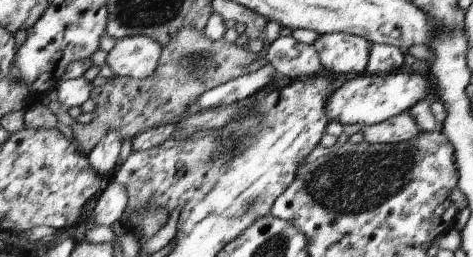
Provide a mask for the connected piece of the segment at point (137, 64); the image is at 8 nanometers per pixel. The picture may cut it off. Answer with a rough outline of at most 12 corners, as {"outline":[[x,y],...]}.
{"outline":[[133,35],[115,41],[105,65],[117,77],[153,77],[161,45]]}

